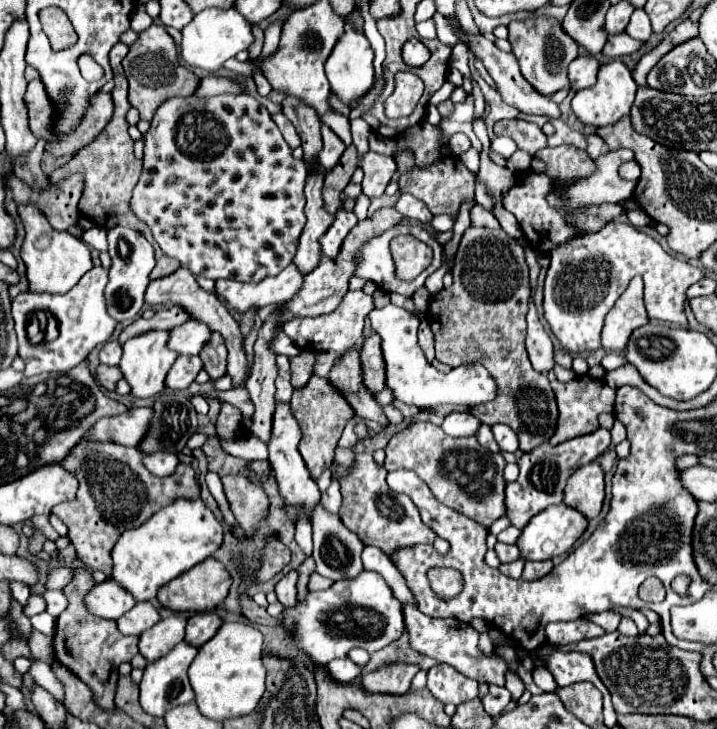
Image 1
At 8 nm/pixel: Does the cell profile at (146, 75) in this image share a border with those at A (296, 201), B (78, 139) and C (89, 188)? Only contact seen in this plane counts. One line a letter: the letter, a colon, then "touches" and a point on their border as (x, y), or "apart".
A: touches (169, 99)
B: apart
C: touches (126, 77)

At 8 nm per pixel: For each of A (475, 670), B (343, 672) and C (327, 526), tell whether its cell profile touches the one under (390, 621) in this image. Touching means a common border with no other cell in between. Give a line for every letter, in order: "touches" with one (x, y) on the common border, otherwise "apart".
A: touches (402, 618)
B: touches (335, 659)
C: touches (348, 577)

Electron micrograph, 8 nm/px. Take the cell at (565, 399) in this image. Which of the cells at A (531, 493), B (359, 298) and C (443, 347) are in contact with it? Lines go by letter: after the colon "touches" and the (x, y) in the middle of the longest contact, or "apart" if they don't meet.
A: touches (573, 437)
B: apart
C: touches (557, 411)

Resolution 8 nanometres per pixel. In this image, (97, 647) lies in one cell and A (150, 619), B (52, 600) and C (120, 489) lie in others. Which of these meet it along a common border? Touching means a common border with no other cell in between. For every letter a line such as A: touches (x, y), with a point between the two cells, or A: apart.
A: touches (123, 633)
B: touches (66, 601)
C: touches (85, 568)

